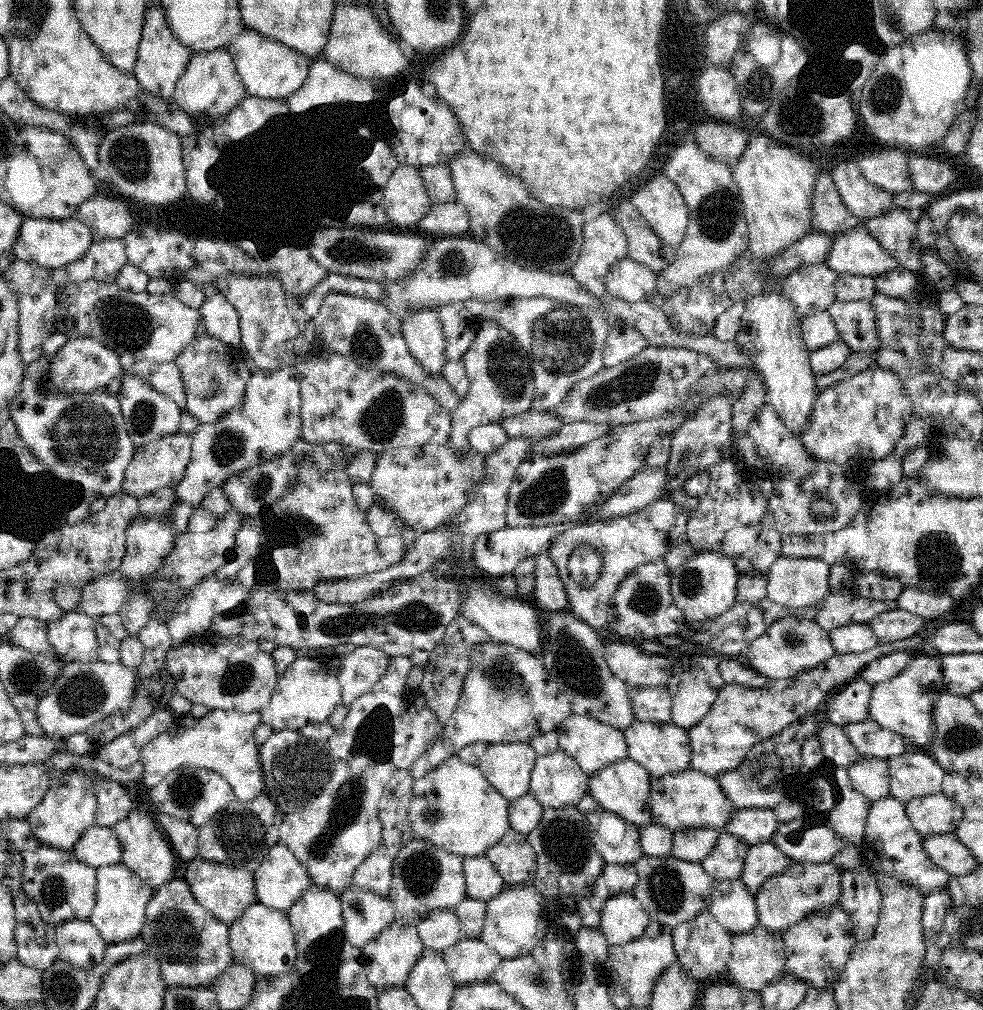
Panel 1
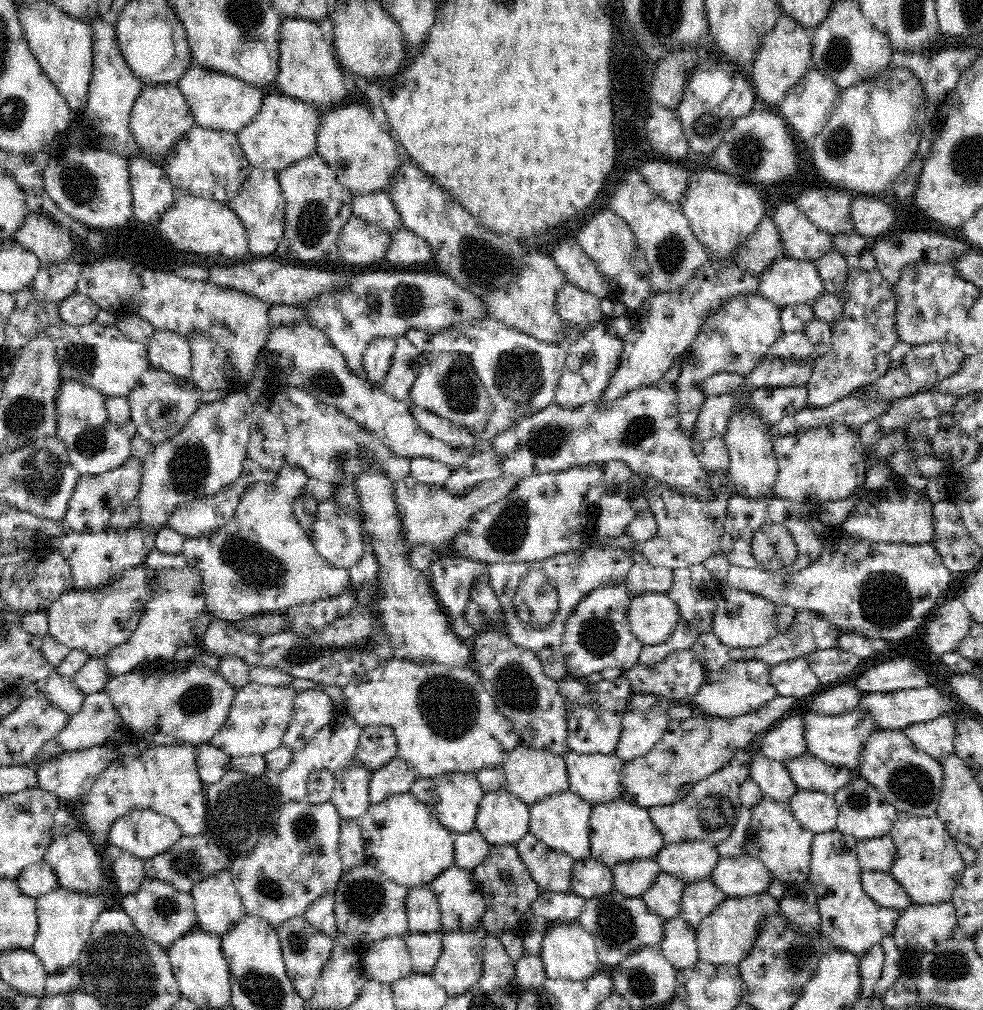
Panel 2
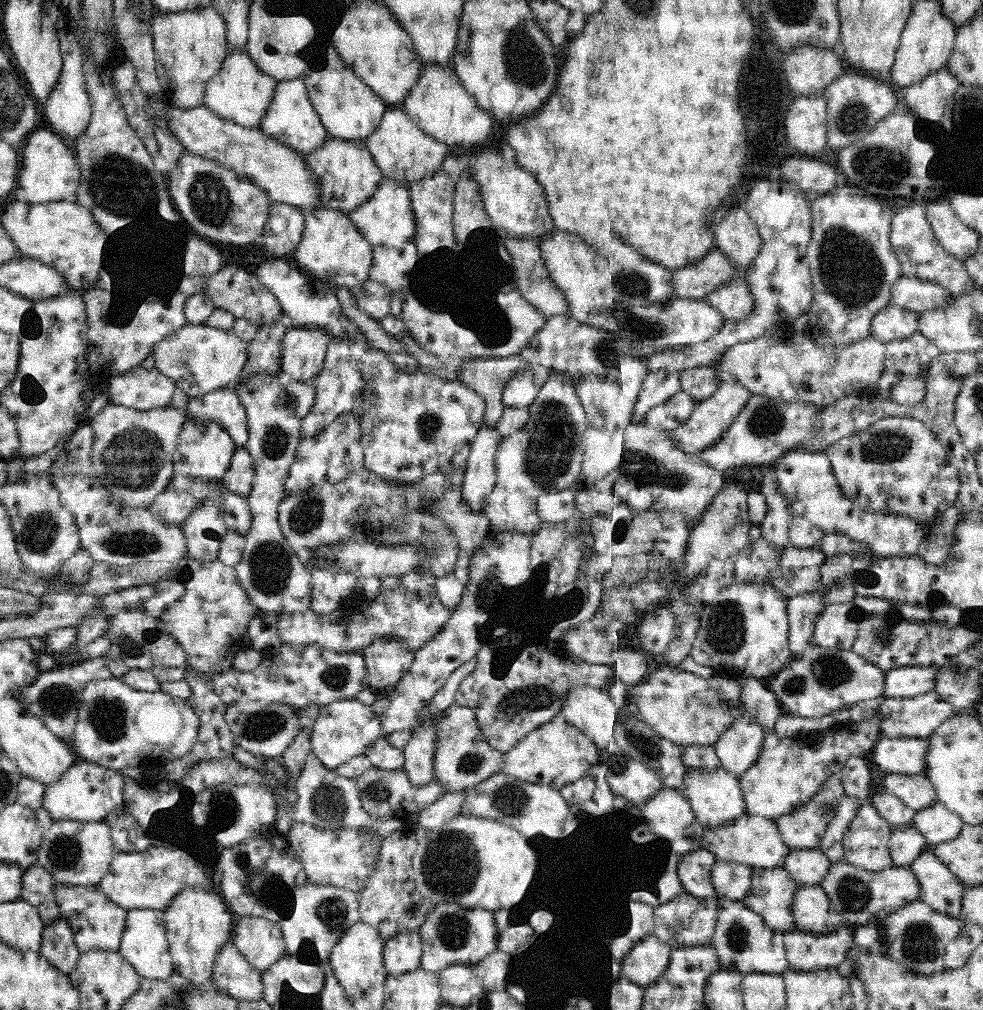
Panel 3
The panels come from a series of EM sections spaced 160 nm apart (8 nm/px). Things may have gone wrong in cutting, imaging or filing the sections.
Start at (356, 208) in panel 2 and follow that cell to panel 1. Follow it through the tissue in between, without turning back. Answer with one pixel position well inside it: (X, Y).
(438, 180)

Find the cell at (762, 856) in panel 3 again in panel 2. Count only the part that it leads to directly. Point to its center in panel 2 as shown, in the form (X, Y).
(618, 832)

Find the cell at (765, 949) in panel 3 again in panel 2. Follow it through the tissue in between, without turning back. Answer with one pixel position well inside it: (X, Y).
(680, 946)

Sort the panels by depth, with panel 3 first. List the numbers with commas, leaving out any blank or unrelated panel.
3, 1, 2

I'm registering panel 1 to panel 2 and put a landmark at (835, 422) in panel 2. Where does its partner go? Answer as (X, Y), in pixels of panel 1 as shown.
(881, 387)

